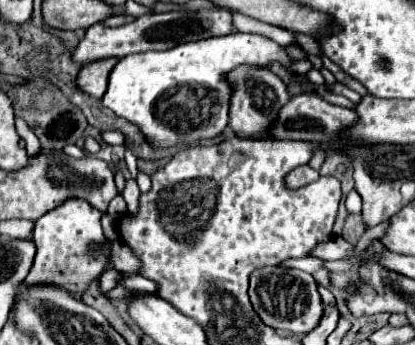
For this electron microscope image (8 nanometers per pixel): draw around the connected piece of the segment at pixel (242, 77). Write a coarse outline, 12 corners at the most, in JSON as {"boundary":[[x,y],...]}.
{"boundary":[[236,66],[230,128],[264,136],[290,98],[264,66]]}

